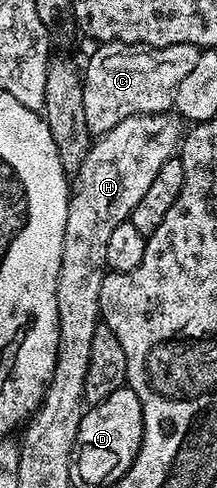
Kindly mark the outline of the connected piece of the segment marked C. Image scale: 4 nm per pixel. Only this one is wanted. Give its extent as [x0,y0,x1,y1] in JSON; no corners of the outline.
[82,41,199,135]

